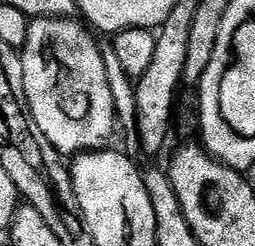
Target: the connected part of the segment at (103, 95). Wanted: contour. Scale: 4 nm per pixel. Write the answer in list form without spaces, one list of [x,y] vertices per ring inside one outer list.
[[[40,16],[30,20],[26,44],[21,48],[22,77],[26,107],[34,125],[48,138],[52,147],[70,158],[83,152],[96,152],[107,147],[106,144],[116,132],[116,117],[112,90],[108,86],[106,64],[102,61],[103,49],[89,36],[87,25],[77,19],[64,20],[61,16]]]

